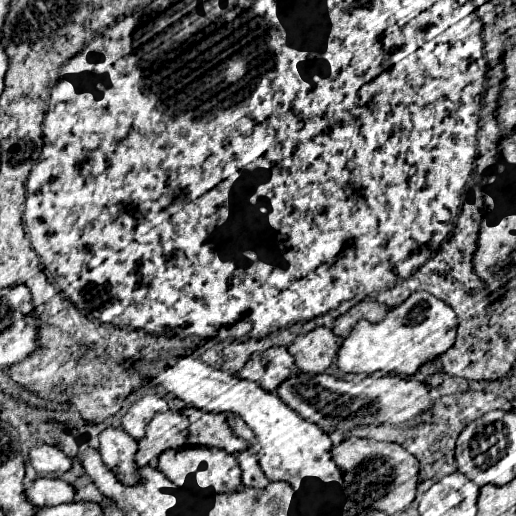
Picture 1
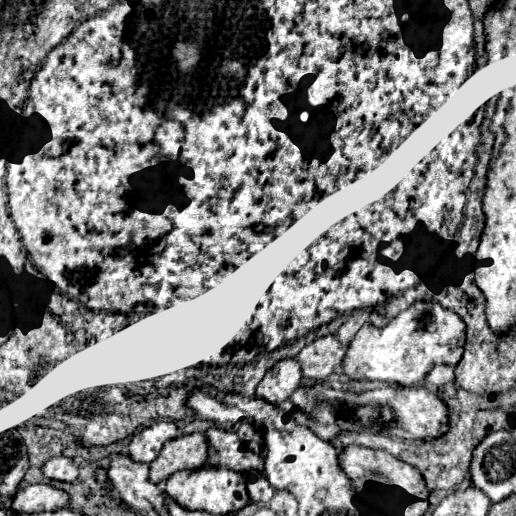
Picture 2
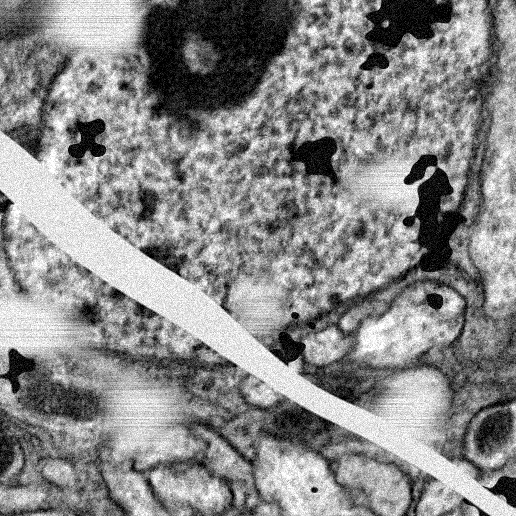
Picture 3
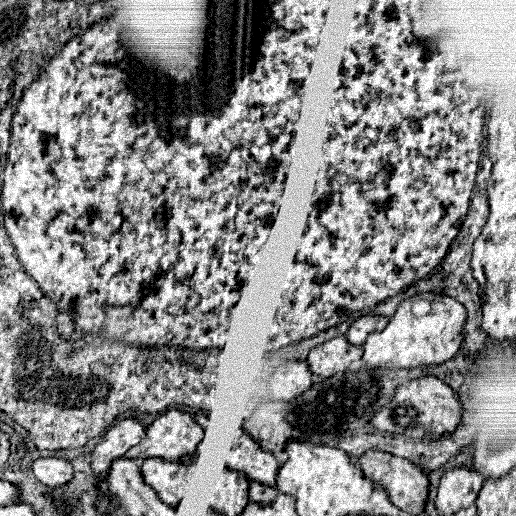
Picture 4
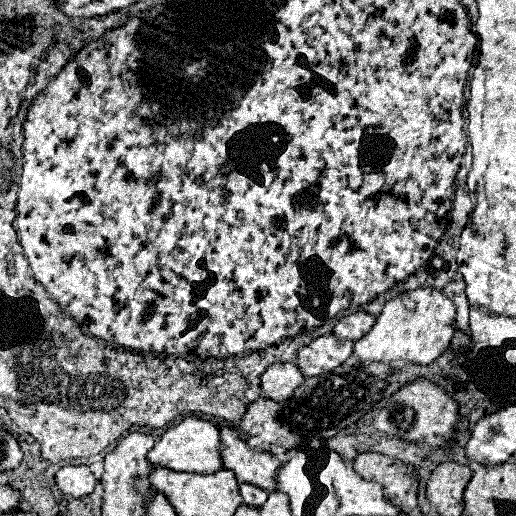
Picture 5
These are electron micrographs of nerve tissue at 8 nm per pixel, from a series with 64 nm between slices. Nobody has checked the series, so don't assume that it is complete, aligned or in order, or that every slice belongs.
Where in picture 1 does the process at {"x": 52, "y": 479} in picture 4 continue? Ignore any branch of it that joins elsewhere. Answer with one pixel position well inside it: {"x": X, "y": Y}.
{"x": 44, "y": 458}

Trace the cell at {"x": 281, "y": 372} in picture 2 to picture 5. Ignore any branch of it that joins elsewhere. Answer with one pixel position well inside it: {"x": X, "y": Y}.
{"x": 280, "y": 382}

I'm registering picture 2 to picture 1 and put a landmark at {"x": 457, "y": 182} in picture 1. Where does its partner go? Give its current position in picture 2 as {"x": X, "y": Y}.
{"x": 462, "y": 190}

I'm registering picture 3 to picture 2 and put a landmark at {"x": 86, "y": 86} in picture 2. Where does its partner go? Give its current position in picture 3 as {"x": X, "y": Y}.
{"x": 105, "y": 89}

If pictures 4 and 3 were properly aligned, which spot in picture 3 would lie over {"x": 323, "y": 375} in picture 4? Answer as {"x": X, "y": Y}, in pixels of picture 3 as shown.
{"x": 316, "y": 365}

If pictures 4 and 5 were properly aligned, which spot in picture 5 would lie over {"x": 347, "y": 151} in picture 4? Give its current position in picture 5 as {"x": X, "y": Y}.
{"x": 334, "y": 148}

